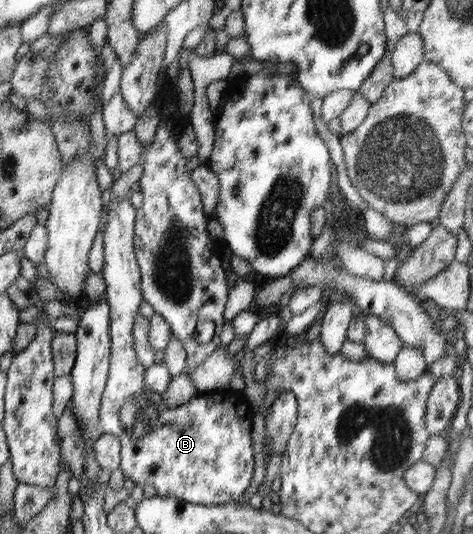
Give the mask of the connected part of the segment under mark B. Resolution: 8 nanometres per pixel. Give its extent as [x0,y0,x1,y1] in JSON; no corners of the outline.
[99,194,254,505]

